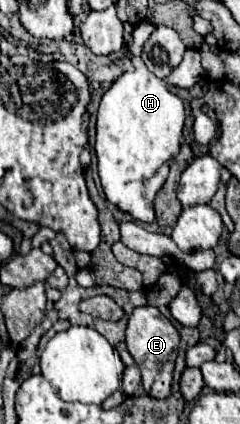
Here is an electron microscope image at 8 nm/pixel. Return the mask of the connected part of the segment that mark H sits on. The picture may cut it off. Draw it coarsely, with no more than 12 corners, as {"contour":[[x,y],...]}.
{"contour":[[155,25],[97,113],[107,201],[153,223],[179,153],[183,101],[141,61]]}

